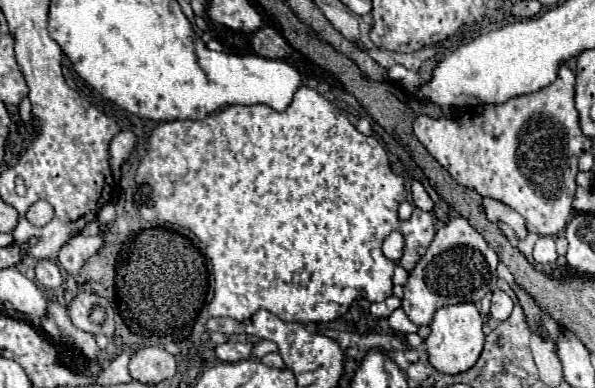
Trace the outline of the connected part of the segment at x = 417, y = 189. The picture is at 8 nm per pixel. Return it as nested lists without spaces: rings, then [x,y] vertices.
[[[412,182],[410,184],[410,192],[412,192],[412,202],[414,202],[414,206],[416,208],[420,208],[420,210],[432,210],[432,200],[430,200],[430,196],[428,196],[428,192],[424,190],[424,186],[420,184],[420,182]]]

